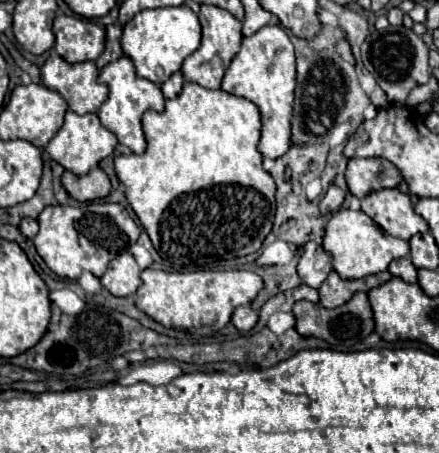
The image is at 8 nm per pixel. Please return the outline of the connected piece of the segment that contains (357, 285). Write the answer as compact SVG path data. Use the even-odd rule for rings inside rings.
M331 272L327 280L319 286L319 304L325 308L337 308L349 302L357 290L369 292L371 288L387 282L389 278L391 278L389 272L379 272L379 274L359 278L359 280L341 280L339 274Z

